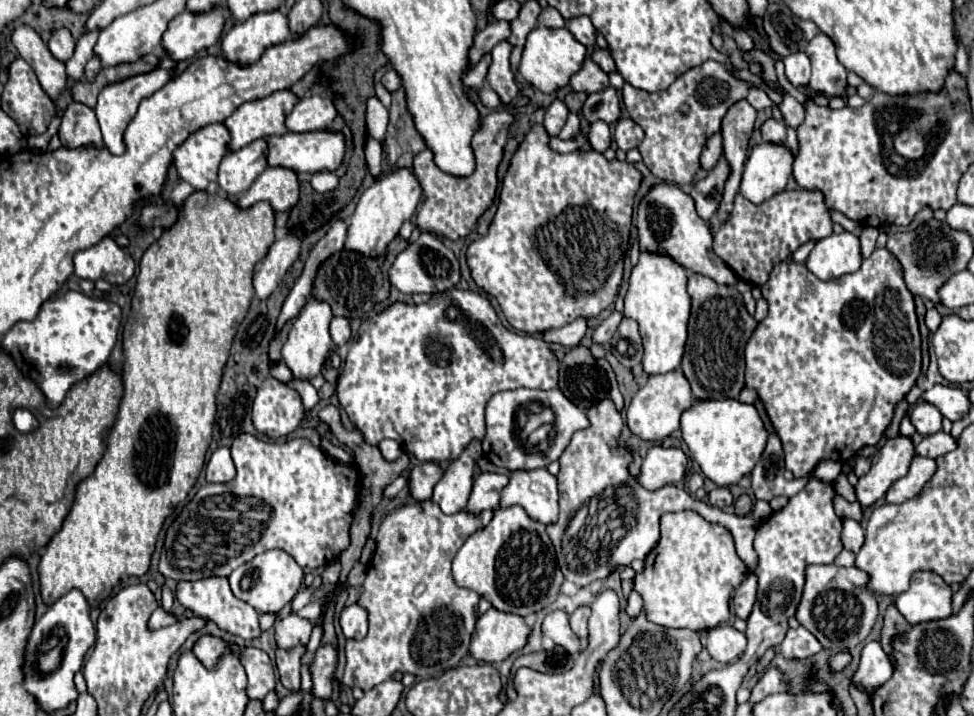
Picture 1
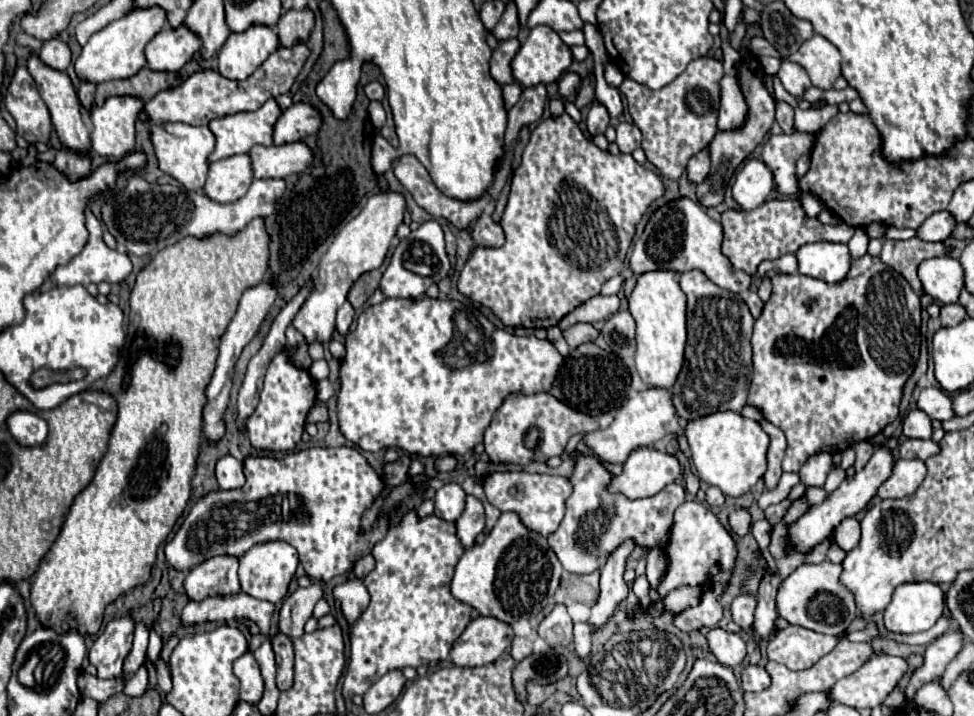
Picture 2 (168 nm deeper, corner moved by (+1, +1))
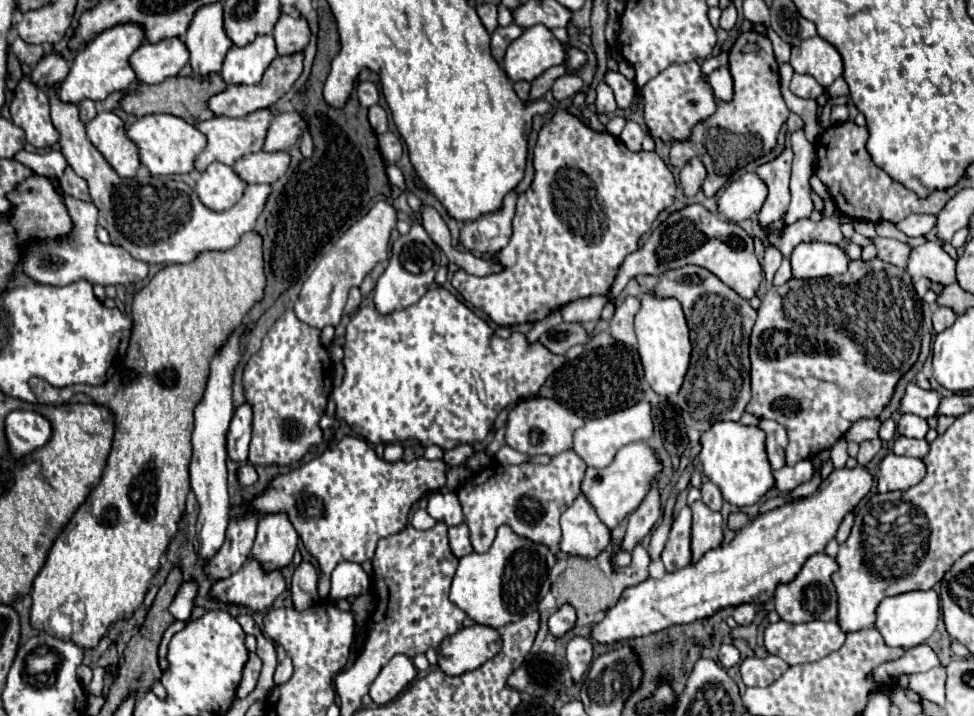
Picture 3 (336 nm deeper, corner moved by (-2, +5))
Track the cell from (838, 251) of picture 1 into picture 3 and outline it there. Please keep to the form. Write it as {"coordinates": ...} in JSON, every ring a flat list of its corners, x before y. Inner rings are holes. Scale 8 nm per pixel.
{"coordinates":[[803,242,791,252,795,278,821,278,845,274,849,256,841,246,825,242]]}

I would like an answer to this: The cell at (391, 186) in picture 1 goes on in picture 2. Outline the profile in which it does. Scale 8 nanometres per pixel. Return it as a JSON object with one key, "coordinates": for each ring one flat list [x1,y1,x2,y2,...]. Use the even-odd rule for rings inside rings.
{"coordinates":[[384,192,374,194,368,198,362,212,345,223,336,234,332,246,322,256,314,276,312,276,312,290,298,310,296,318,292,320,292,326,304,334,306,342,326,342,334,334,334,320,336,310,346,302,346,294,352,288,354,280,362,276,364,272,376,270,390,248,392,238,396,236,398,224,402,224,404,216,404,196,398,192]]}

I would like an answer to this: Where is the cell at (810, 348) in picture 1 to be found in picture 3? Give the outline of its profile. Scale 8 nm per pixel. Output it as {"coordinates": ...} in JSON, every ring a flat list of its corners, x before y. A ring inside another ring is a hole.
{"coordinates":[[881,258,853,260,849,264,849,270,843,276,835,276,835,278,809,278,809,280,791,278,791,280,787,280,781,286,771,286,767,290,767,294,765,294,765,298,761,302,761,308,757,312,759,312,759,316,757,316,757,322,753,326,753,334,751,334,751,392,753,392,753,396,751,396,751,402,747,404,747,412,755,414,757,418,775,420,775,422,779,422,779,424,783,424,787,428,787,432,789,432,789,446,787,446,785,454,787,454,787,464,789,466,797,464,799,460,807,460,807,458,811,458,811,456,815,456,815,454,819,454,823,450,829,450,839,438,843,438,843,434,857,420,861,420,861,418,879,418,879,414,883,412,883,408,889,406,897,382,917,362,917,356,919,356,919,350,921,350,921,336,917,334,917,330,919,330,919,320,923,320,923,308,921,308,921,302,917,298,913,280,911,280,911,276,909,276,907,270,897,268,893,264,887,264],[803,320,843,320,843,322,815,324,815,322,803,322],[849,320,859,322,859,344,857,344,855,332,849,330,849,326,857,326,857,324,849,322]]}

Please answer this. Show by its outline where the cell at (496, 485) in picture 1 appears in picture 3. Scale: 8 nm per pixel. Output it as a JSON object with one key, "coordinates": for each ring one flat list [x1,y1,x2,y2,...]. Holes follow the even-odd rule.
{"coordinates":[[467,522,449,528,449,546,451,546,451,552,457,558,467,556,467,554,473,552,473,546,469,542,469,526,467,526]]}

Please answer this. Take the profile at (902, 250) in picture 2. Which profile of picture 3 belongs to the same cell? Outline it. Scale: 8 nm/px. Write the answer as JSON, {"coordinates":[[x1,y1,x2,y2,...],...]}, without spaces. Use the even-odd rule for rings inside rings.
{"coordinates":[[857,236,857,242,859,244,869,244,873,242,879,250,879,258,889,262,889,264,895,264,899,268,907,268,907,262,909,262,909,256,911,256,911,246,905,244,905,242,899,242,895,238,875,238,875,240,867,240,863,236]]}

